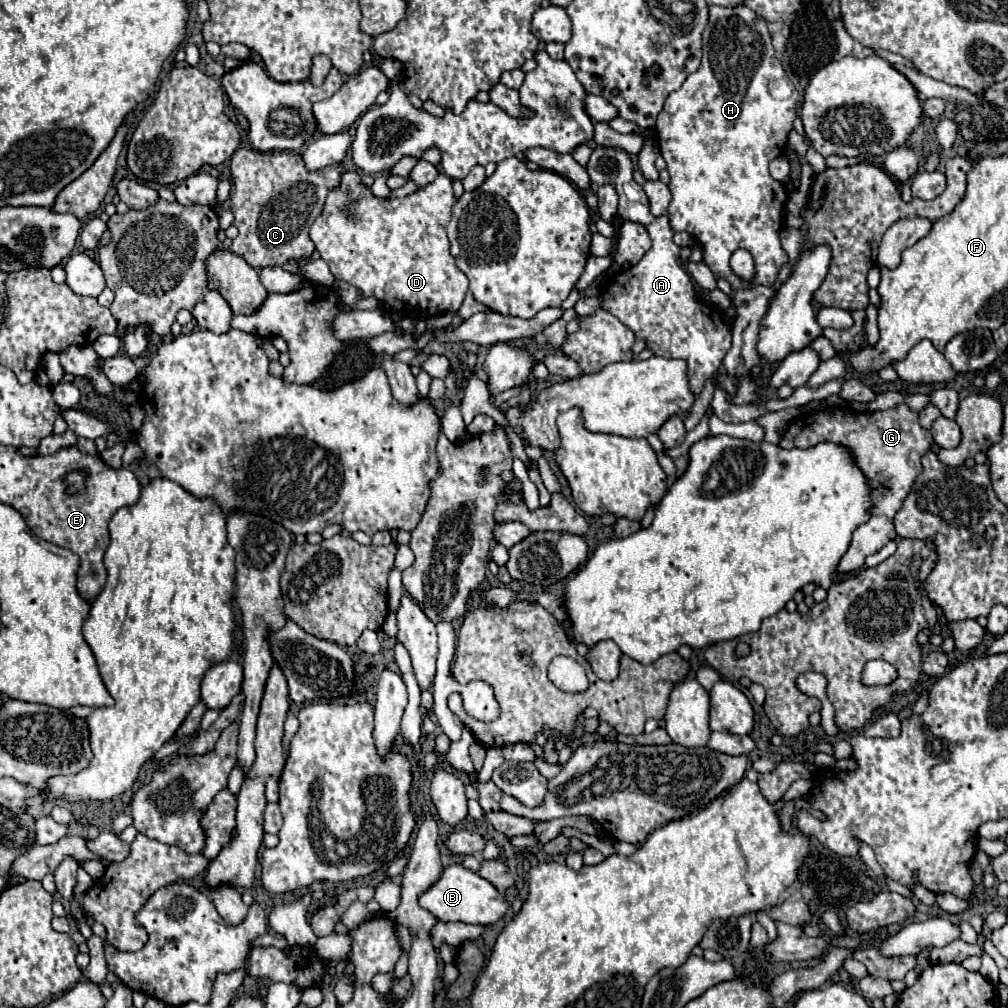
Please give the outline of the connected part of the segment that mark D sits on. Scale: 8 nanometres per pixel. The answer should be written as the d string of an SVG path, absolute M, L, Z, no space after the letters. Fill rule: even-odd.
M346 172L340 188L328 194L322 214L310 228L310 238L336 280L356 286L362 296L376 296L386 308L392 310L390 313L456 312L468 292L468 278L456 268L450 254L450 242L446 238L446 224L450 222L454 202L452 180L444 174L438 174L432 184L406 198L376 198L362 184L358 172Z

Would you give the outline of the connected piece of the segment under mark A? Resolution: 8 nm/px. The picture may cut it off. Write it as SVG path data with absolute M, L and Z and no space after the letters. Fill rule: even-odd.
M660 216L648 224L648 234L652 238L652 248L636 266L618 274L612 280L612 286L608 284L602 308L620 318L636 334L636 338L646 340L648 348L654 350L656 356L686 360L690 388L694 394L700 394L706 378L716 374L722 366L732 344L732 334L724 324L722 314L718 320L714 310L696 300L692 278L678 264L680 248L672 242L674 232L668 218Z

